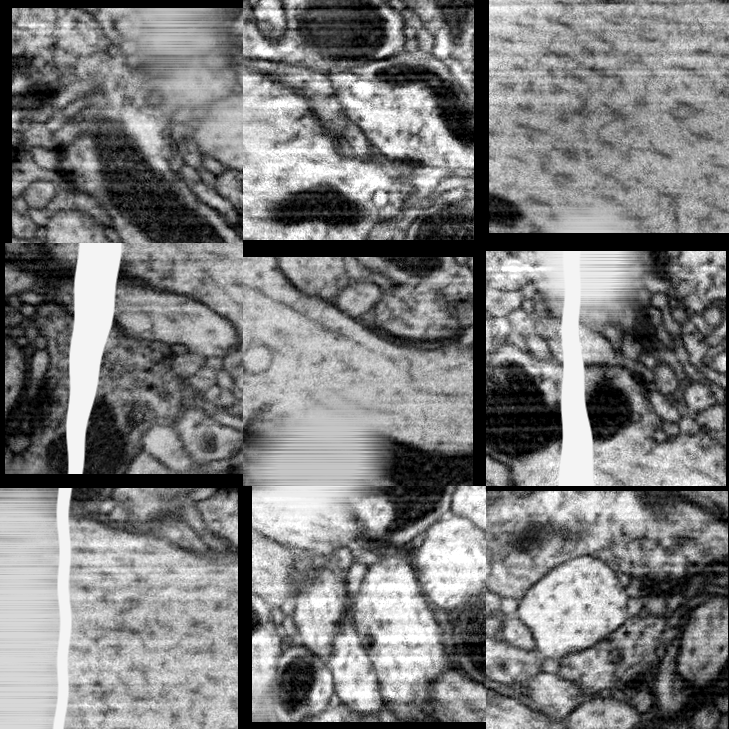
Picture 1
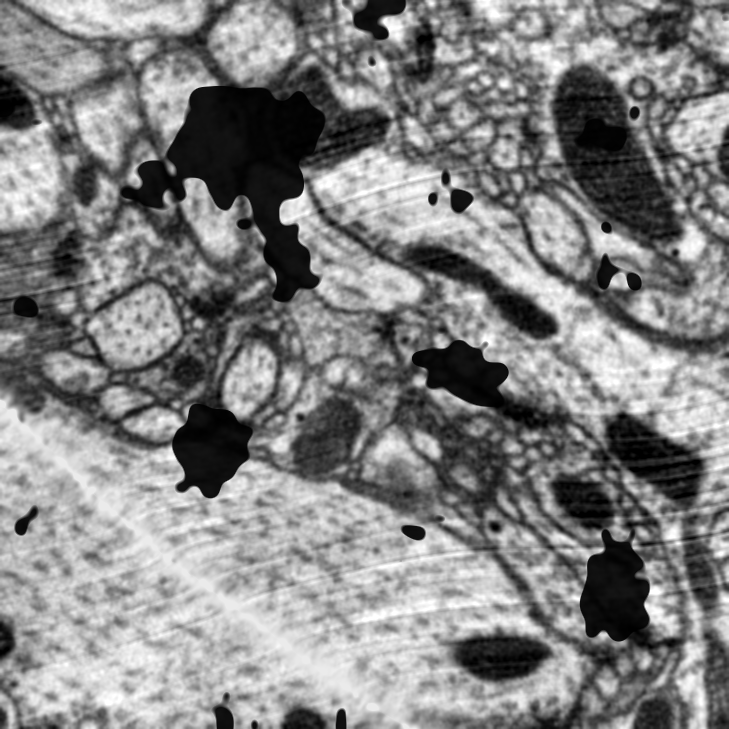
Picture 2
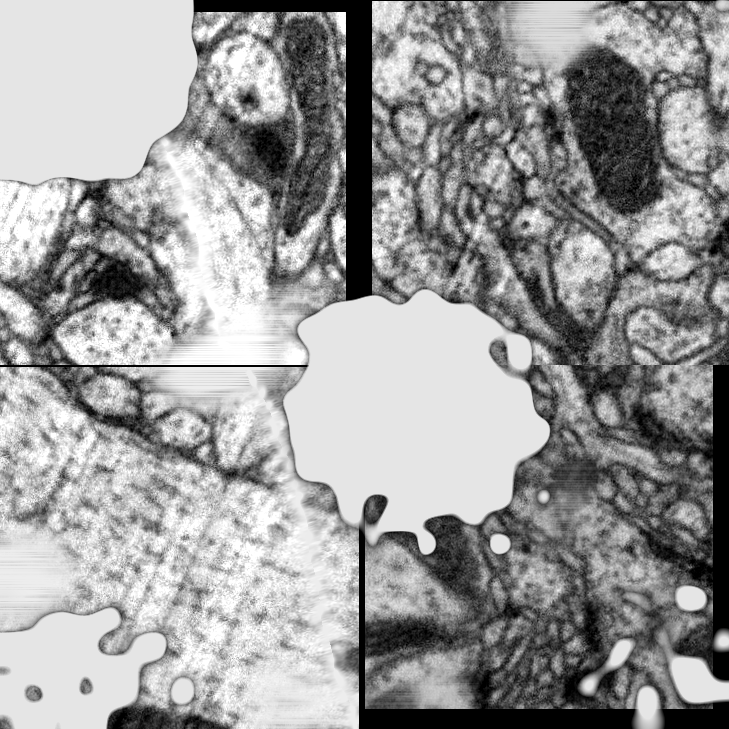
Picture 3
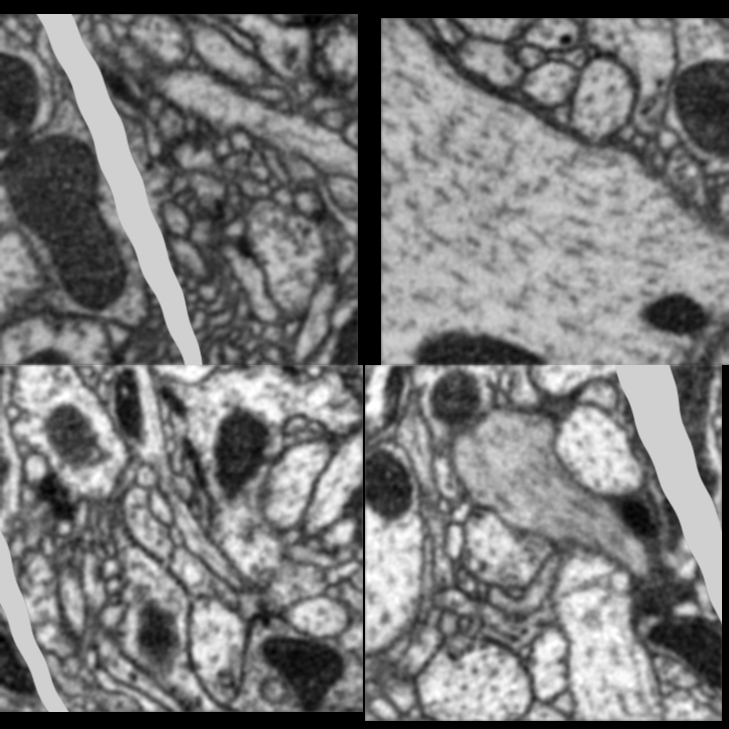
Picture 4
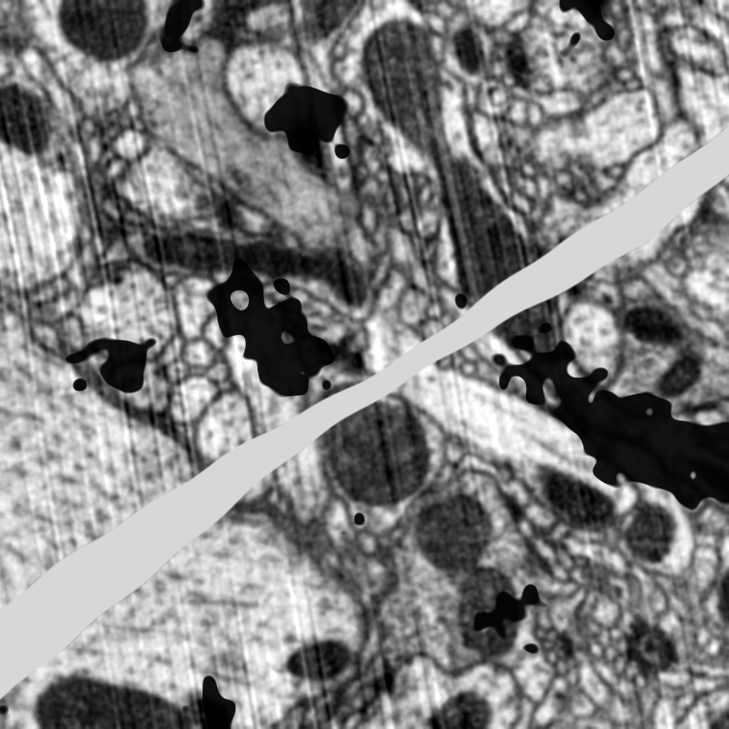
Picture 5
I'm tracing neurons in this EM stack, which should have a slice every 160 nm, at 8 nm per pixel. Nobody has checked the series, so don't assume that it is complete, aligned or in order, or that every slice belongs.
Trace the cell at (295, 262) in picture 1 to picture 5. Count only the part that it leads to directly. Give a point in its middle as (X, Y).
(593, 336)

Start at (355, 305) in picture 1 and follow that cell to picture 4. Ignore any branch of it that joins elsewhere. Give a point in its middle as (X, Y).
(321, 617)

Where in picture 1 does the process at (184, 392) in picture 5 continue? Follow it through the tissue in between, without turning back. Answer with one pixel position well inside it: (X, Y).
(598, 720)

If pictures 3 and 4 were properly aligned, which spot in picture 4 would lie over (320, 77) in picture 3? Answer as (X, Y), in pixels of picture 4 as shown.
(701, 424)

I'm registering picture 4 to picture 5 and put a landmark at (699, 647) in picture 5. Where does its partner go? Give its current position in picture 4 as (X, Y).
(338, 275)

